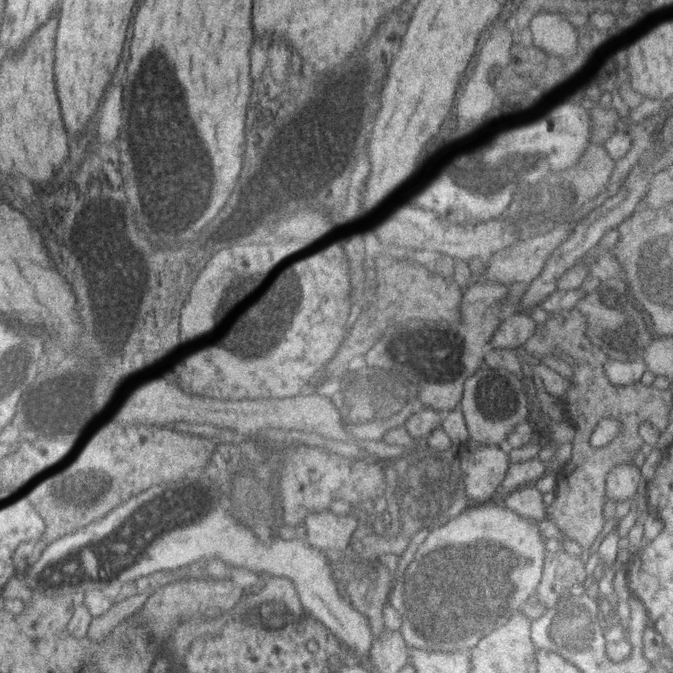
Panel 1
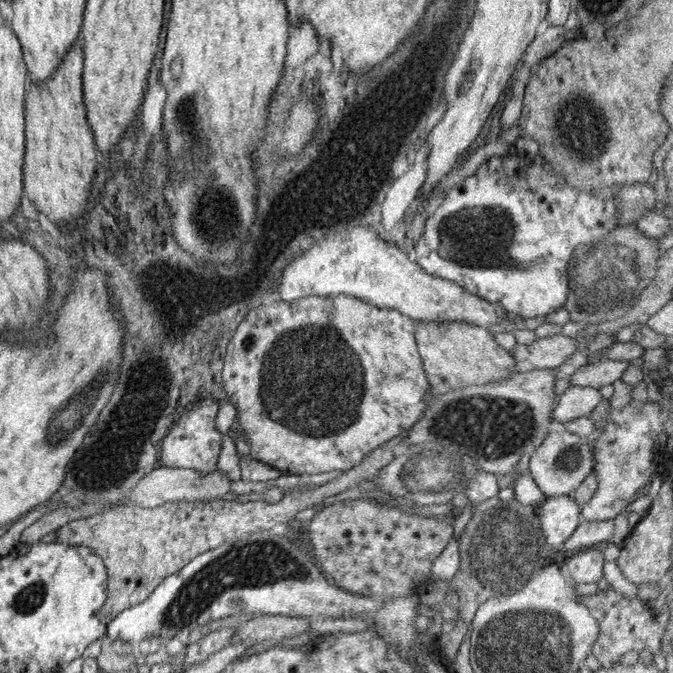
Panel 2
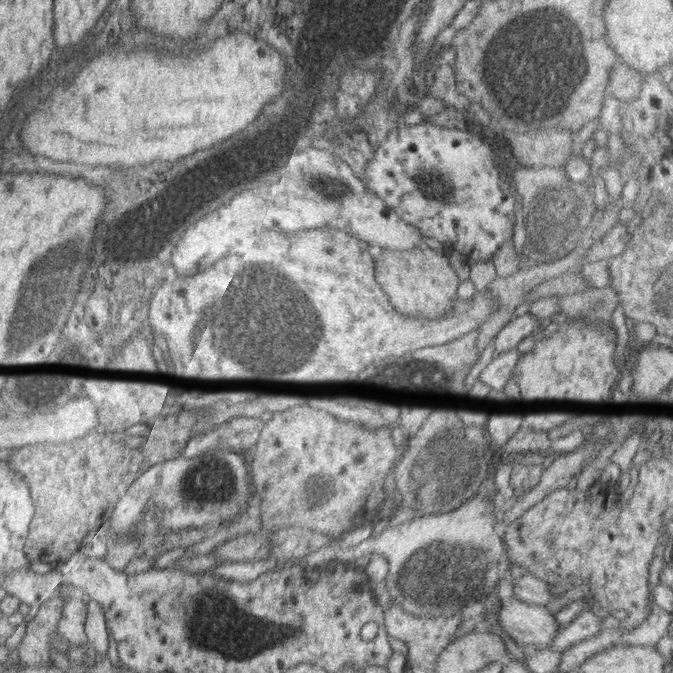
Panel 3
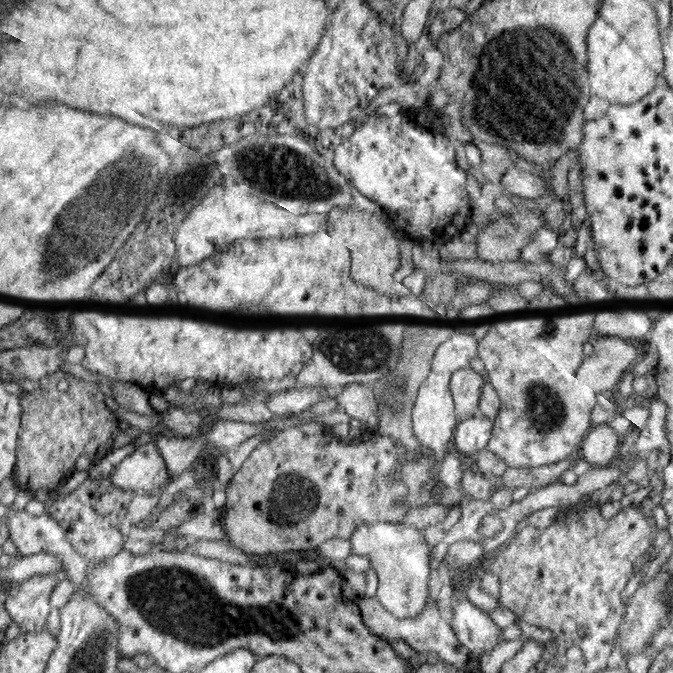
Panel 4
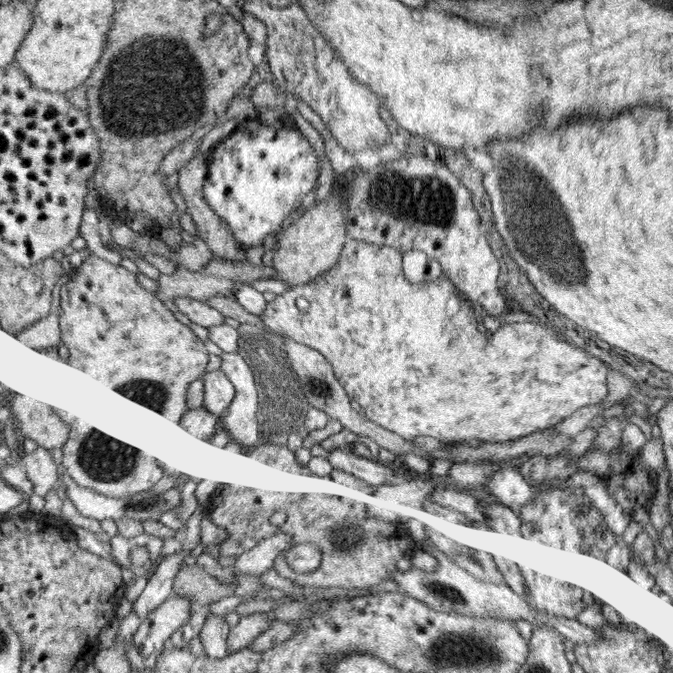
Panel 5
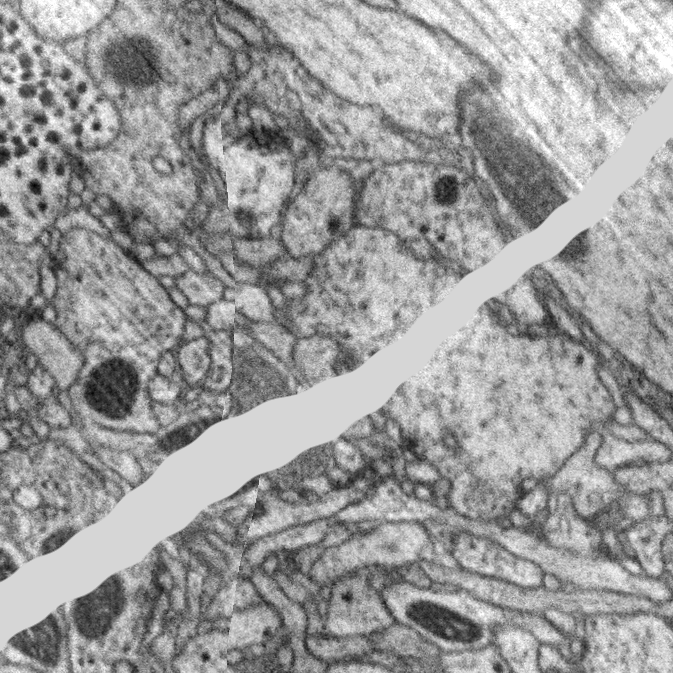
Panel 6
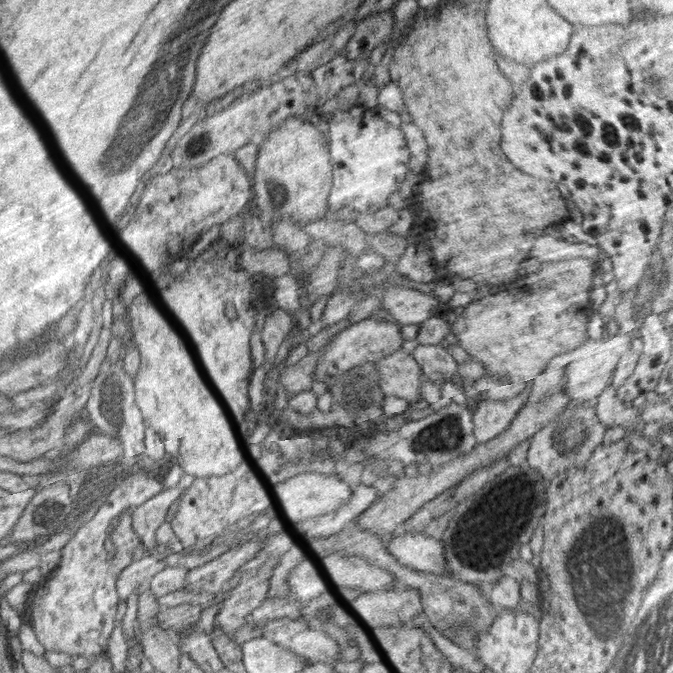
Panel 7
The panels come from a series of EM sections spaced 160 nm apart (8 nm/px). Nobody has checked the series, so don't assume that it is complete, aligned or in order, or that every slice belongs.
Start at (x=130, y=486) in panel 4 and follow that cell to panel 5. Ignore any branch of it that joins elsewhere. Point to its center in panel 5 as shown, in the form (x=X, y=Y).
(x=513, y=491)

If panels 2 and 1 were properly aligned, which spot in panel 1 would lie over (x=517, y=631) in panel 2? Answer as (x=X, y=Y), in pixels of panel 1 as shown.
(x=440, y=572)

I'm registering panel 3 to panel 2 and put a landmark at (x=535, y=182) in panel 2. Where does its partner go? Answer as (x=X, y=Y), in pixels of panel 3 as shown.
(x=495, y=122)

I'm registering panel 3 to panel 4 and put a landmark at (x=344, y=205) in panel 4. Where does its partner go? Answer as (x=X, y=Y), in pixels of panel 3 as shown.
(x=375, y=215)

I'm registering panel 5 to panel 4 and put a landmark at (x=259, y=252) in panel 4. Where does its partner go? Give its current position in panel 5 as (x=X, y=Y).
(x=414, y=273)

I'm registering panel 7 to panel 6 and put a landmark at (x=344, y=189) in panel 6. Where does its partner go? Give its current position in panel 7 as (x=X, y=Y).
(x=276, y=167)

